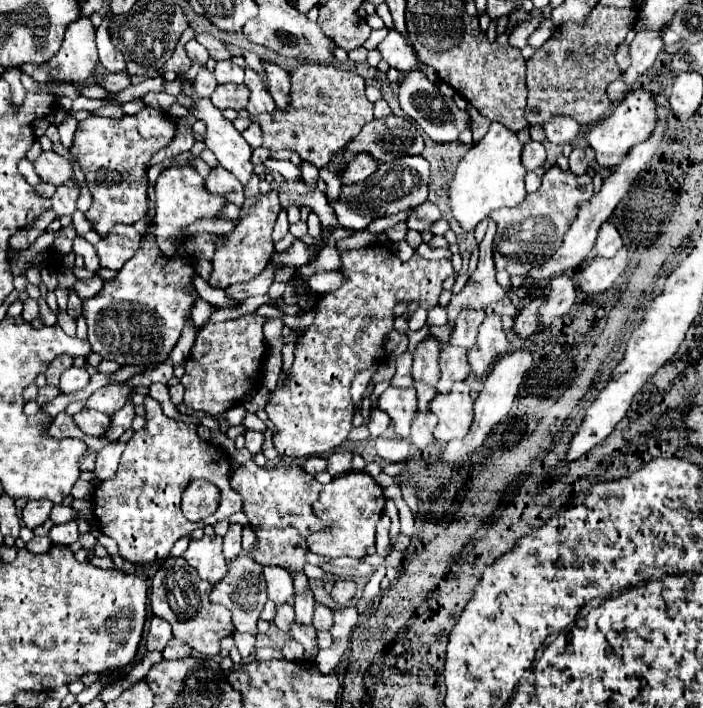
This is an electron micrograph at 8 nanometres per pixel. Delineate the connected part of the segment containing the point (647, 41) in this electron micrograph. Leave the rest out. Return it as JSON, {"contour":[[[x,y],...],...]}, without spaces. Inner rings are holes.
{"contour":[[[636,33],[634,41],[630,43],[632,63],[622,73],[622,79],[628,87],[632,87],[640,79],[640,75],[646,73],[654,65],[660,49],[662,49],[662,41],[658,33]]]}

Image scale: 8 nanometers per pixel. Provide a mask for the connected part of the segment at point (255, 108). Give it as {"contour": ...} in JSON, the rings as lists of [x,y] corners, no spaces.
{"contour":[[[246,67],[244,71],[246,71],[244,83],[246,83],[248,89],[250,89],[250,101],[248,101],[246,109],[248,109],[252,115],[262,115],[262,113],[272,115],[272,111],[276,109],[276,105],[272,103],[272,95],[268,95],[268,91],[264,89],[264,83],[260,81],[260,77],[258,77],[250,67]]]}

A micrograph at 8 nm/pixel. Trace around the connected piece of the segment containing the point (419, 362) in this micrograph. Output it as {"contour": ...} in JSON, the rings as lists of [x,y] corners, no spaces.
{"contour":[[[426,337],[422,343],[418,343],[416,353],[414,353],[412,379],[436,387],[436,383],[440,381],[438,357],[440,357],[440,351],[438,351],[438,339],[436,337]]]}

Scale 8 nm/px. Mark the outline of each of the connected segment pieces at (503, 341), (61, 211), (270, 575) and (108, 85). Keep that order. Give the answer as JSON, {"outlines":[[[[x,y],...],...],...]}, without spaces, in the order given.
{"outlines":[[[[486,317],[478,327],[476,345],[468,351],[468,361],[472,365],[474,377],[484,377],[492,369],[492,363],[506,355],[508,351],[516,351],[516,345],[506,337],[500,317]]],[[[60,185],[56,187],[56,193],[52,195],[52,209],[56,211],[56,215],[72,215],[76,211],[76,199],[78,199],[78,185]]],[[[264,567],[264,577],[268,583],[268,599],[274,601],[274,605],[286,603],[294,595],[292,577],[282,567]]],[[[120,71],[120,73],[106,73],[104,77],[100,75],[100,77],[96,77],[96,81],[110,93],[120,93],[132,83],[132,77],[126,71]]]]}

